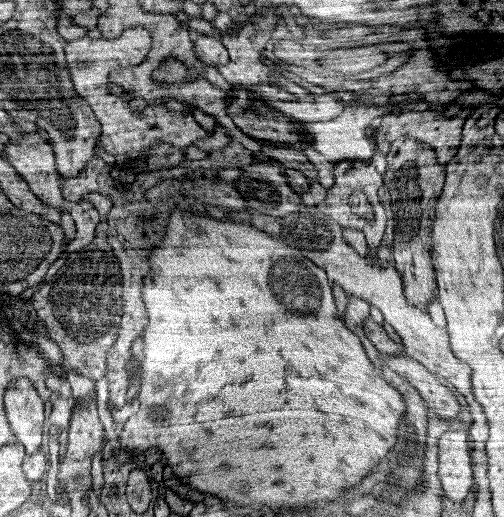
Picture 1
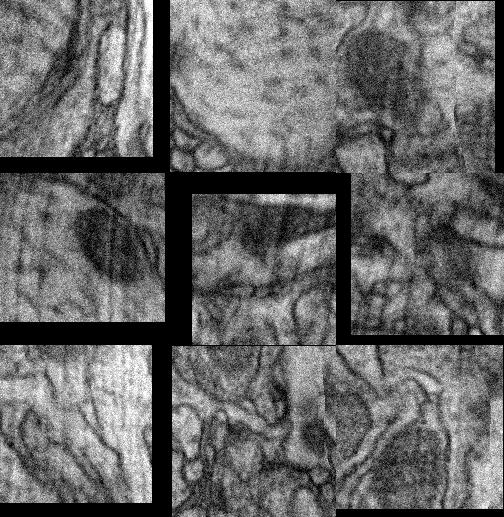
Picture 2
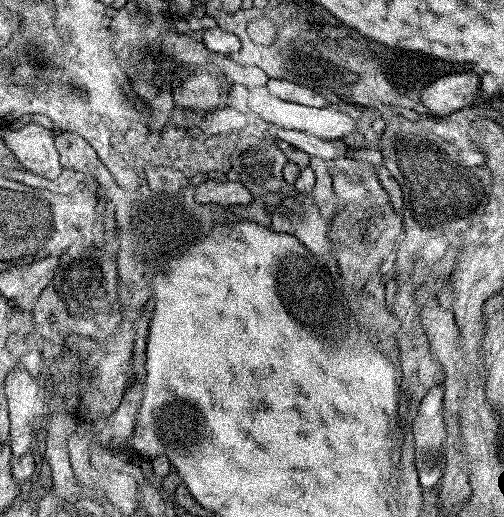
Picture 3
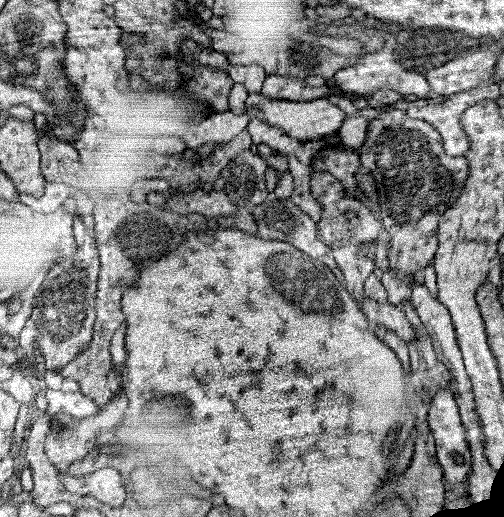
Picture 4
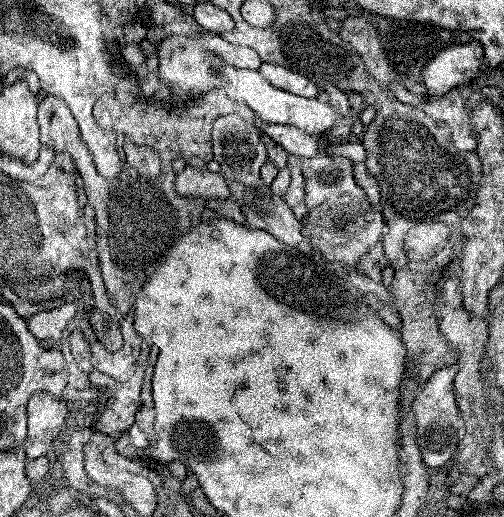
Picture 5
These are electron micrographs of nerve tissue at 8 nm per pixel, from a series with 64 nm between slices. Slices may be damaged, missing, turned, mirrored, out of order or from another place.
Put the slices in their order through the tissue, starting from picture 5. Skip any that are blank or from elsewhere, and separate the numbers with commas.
5, 3, 4, 2, 1

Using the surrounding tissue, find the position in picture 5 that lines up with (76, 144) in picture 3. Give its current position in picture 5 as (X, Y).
(59, 115)

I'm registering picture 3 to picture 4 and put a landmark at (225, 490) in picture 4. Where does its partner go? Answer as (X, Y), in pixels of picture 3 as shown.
(230, 511)

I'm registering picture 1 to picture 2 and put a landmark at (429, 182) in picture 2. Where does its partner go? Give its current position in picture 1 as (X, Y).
(231, 62)

